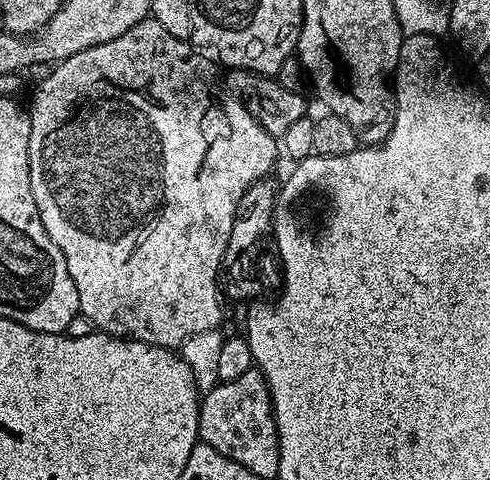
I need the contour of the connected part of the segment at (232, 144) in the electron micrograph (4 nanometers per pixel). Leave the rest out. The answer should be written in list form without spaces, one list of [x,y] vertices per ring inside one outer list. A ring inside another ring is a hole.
[[[152,16],[142,19],[141,22],[135,24],[129,31],[123,32],[117,39],[113,39],[107,43],[99,43],[95,47],[87,48],[85,51],[79,52],[70,58],[62,61],[60,64],[54,65],[49,75],[41,82],[41,87],[33,94],[33,107],[28,107],[27,113],[31,120],[31,144],[29,145],[29,163],[31,164],[31,192],[35,196],[35,204],[41,213],[43,224],[47,228],[47,232],[51,236],[51,240],[55,240],[55,244],[63,252],[67,268],[71,272],[71,280],[75,280],[75,288],[79,292],[79,304],[81,305],[81,314],[89,317],[94,322],[96,329],[101,332],[108,332],[115,335],[125,335],[136,338],[138,342],[151,342],[156,346],[167,346],[177,348],[189,337],[195,336],[197,333],[207,332],[214,329],[218,325],[217,321],[221,318],[221,306],[217,303],[217,294],[219,298],[219,286],[217,290],[217,273],[222,273],[223,263],[226,258],[226,250],[231,236],[231,224],[237,217],[237,204],[244,192],[252,182],[258,182],[261,178],[266,177],[270,173],[269,169],[277,162],[277,145],[278,139],[270,136],[267,131],[261,127],[253,111],[248,105],[245,106],[237,98],[228,98],[221,91],[221,86],[217,83],[217,78],[213,75],[214,63],[210,61],[204,53],[198,52],[188,41],[171,36],[171,32],[167,32],[167,28],[163,28],[163,24],[159,24]]]

